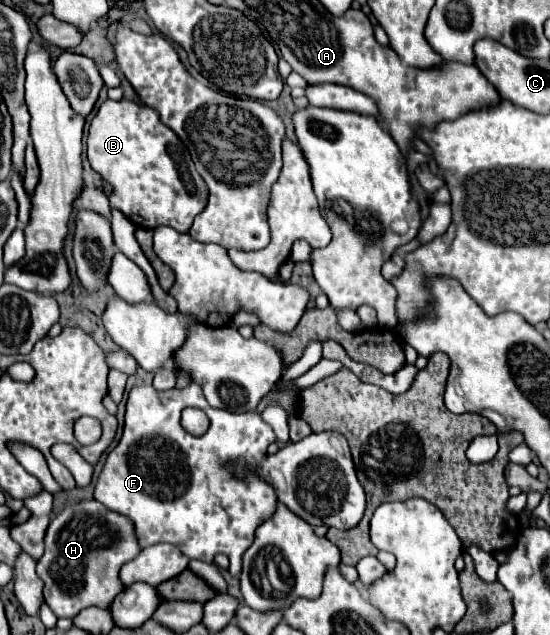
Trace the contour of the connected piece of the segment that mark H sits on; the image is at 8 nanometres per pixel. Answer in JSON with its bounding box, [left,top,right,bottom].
[37,500,139,618]

